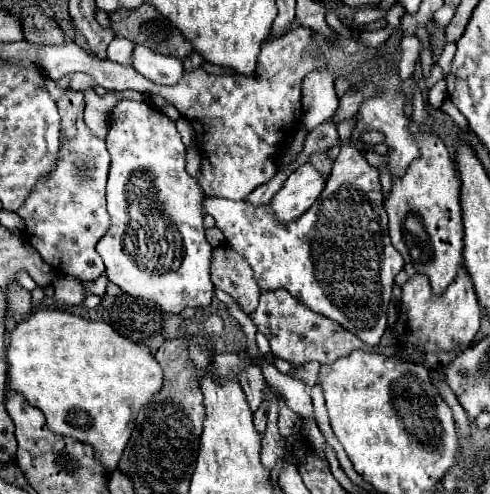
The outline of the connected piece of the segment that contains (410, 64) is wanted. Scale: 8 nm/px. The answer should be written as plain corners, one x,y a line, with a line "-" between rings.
402,37
400,41
400,63
398,63
398,77
404,81
412,75
414,65
418,61
422,43
418,41
418,37

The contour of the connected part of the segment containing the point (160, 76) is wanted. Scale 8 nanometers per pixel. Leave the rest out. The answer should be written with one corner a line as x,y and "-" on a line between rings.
138,45
134,49
132,61
134,61
132,63
134,69
140,75
144,75
148,81
158,83
158,85
174,85
184,75
184,67
182,67
180,59
170,57
170,55
154,53
154,51
150,51
142,45

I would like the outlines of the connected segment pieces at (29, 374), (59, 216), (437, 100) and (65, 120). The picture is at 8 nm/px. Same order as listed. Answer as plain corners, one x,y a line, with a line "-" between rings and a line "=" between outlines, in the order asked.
58,308
36,311
14,327
8,341
6,361
10,387
22,393
30,405
44,413
48,427
56,435
92,445
96,459
106,473
112,473
118,467
122,451
132,435
138,411
160,391
164,377
162,367
146,345
136,345
134,341
118,335
108,323
86,321
84,317
=
82,119
76,123
76,129
78,129
78,135
72,141
62,143
56,169
50,173
50,177
46,181
40,181
34,187
30,197
18,209
18,215
26,223
26,241
42,255
42,259
48,265
52,265
58,271
62,271
70,277
76,277
80,281
94,281
104,273
104,263
102,263
102,259
100,259
100,255
96,253
94,247
110,227
110,215
106,211
106,199
104,199
104,187
106,187
106,179
108,179
110,155
108,155
106,143
102,139
94,137
86,129
=
439,80
428,92
428,103
435,108
440,108
447,97
446,81
=
68,91
58,101
58,111
62,115
62,137
72,139
76,133
74,123
84,111
84,93
82,91

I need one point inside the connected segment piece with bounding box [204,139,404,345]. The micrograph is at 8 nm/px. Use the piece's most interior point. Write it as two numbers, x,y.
337,259

